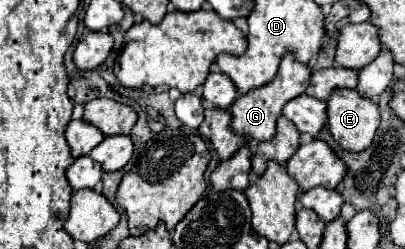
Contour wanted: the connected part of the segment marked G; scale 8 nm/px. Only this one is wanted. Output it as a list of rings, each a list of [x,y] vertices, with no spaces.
[[[284,56],[280,70],[278,70],[278,76],[270,84],[266,84],[262,88],[254,88],[254,92],[248,92],[248,94],[240,96],[238,100],[234,100],[234,104],[232,104],[232,128],[234,128],[234,132],[248,138],[248,140],[256,140],[256,142],[272,140],[276,134],[276,120],[282,114],[284,104],[288,100],[296,98],[298,94],[306,92],[308,82],[310,82],[310,74],[312,72],[310,72],[308,64],[298,64],[294,60],[294,56]]]

